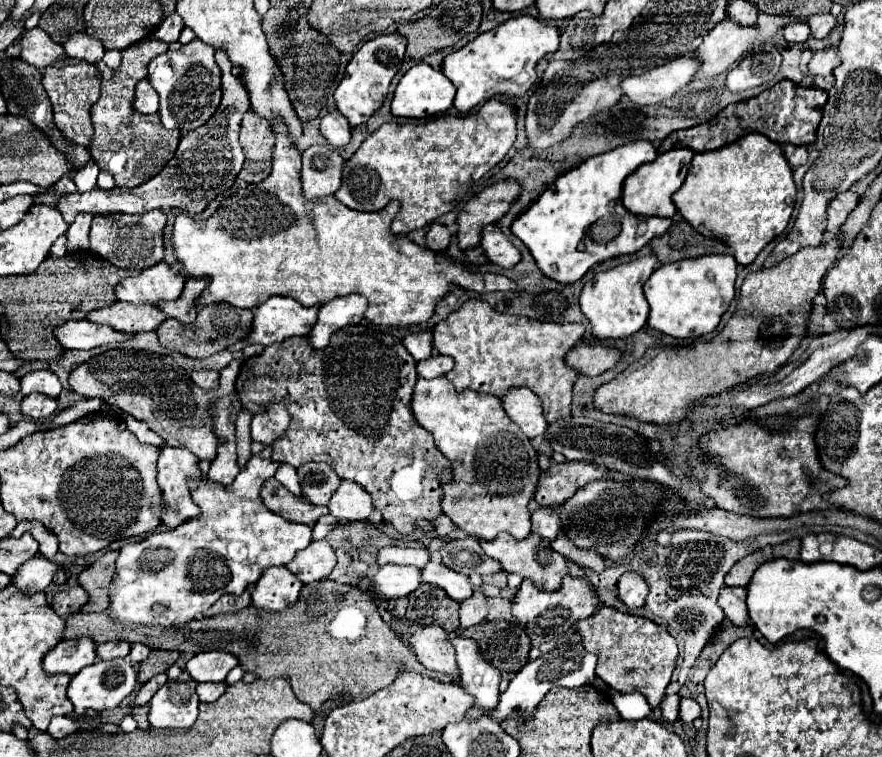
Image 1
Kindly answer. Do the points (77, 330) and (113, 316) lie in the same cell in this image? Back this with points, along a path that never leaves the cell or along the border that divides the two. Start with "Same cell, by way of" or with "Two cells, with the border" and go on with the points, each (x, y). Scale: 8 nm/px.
Two cells, with the border (86, 318), (93, 323), (106, 325), (132, 336)

